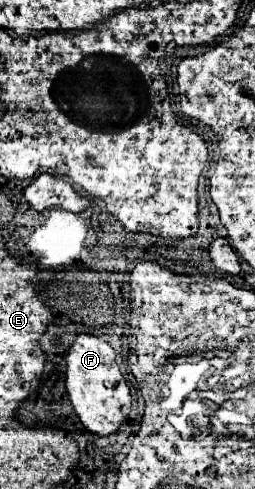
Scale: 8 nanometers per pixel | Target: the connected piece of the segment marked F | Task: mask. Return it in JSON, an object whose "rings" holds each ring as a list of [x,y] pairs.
{"rings":[[[80,333],[66,355],[66,393],[82,425],[98,435],[120,429],[130,413],[130,389],[116,365],[114,349],[96,335]]]}

